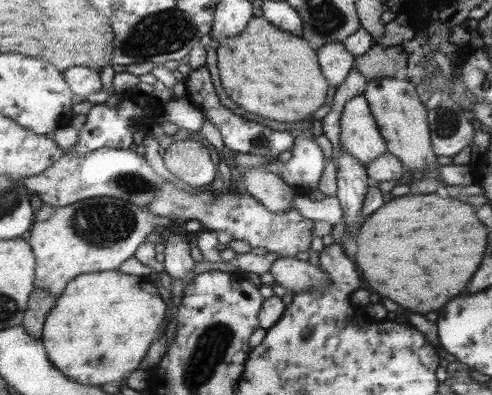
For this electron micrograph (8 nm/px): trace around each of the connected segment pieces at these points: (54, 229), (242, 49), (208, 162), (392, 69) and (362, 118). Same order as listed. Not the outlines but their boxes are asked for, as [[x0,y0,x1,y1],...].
[[29,196,183,296],[217,13,331,123],[163,136,216,188],[354,44,408,80],[339,95,387,166]]

